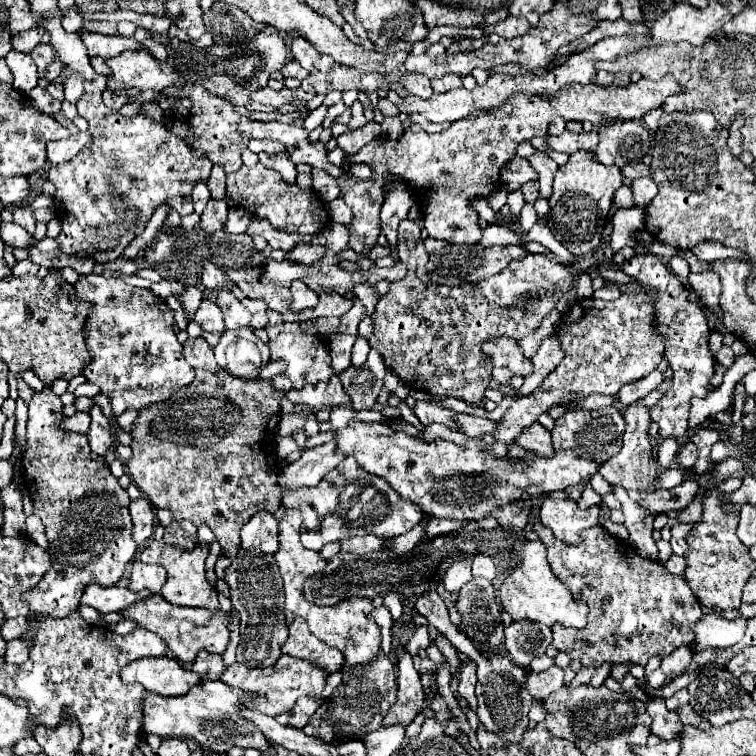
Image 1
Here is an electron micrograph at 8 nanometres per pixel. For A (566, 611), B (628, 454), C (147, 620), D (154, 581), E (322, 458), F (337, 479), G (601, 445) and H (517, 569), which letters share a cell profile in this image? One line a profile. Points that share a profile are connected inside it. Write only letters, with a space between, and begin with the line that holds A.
A H
B
C
D
E
F
G

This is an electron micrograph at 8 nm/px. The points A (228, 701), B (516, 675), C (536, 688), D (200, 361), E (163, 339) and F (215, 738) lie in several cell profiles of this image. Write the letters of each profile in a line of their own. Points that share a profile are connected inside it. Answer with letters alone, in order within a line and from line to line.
A F
B
C
D
E

